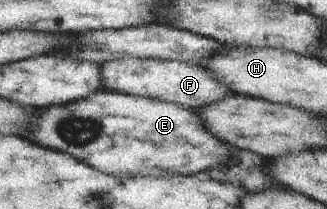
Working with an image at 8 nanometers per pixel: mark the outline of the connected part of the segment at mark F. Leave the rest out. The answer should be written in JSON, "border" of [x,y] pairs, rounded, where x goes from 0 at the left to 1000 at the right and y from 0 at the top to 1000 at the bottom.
{"border":[[[373,273],[352,292],[324,292],[309,311],[309,378],[330,435],[483,474],[590,526],[621,517],[630,493],[651,493],[706,450],[700,421],[661,388],[624,321],[502,282]]]}

